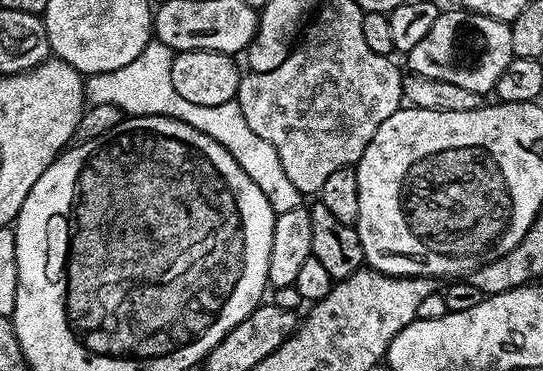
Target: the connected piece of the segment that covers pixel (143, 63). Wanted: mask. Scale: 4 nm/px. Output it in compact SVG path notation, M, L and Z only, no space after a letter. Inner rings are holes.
M151 42L127 66L119 66L114 72L94 72L85 80L85 99L90 105L110 104L129 116L169 116L173 120L183 122L187 126L195 126L207 138L215 138L239 166L243 166L243 174L263 190L267 202L274 213L286 212L302 207L303 194L287 178L283 170L283 162L279 162L279 154L271 142L259 138L251 126L247 126L247 118L243 118L243 110L236 99L223 102L219 106L195 106L195 102L187 102L182 98L175 86L171 86L171 66L175 53L167 46Z

